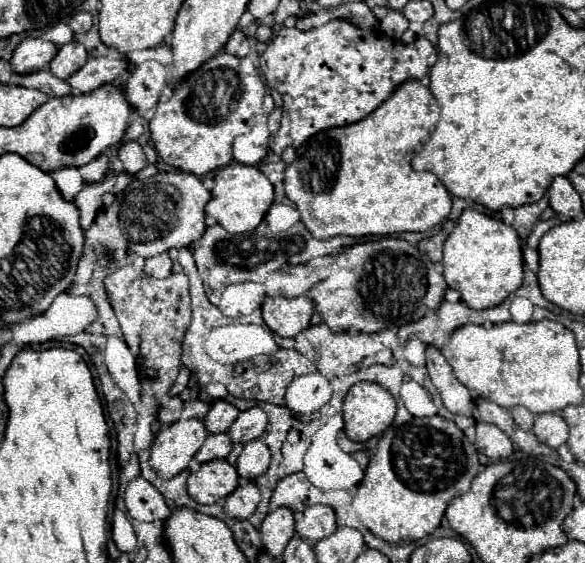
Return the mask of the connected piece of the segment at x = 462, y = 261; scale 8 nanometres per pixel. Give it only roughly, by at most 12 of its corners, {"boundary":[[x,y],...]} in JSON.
{"boundary":[[463,209],[445,281],[475,309],[523,283],[511,225]]}

